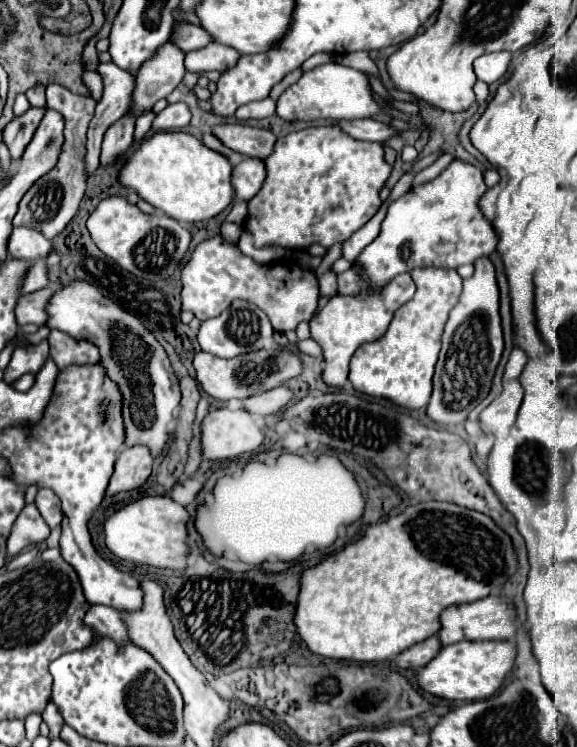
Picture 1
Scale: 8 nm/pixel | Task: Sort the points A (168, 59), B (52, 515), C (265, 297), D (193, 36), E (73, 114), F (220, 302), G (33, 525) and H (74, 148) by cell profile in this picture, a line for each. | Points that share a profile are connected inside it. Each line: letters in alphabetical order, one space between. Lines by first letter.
A
B
C F
D
E H
G

